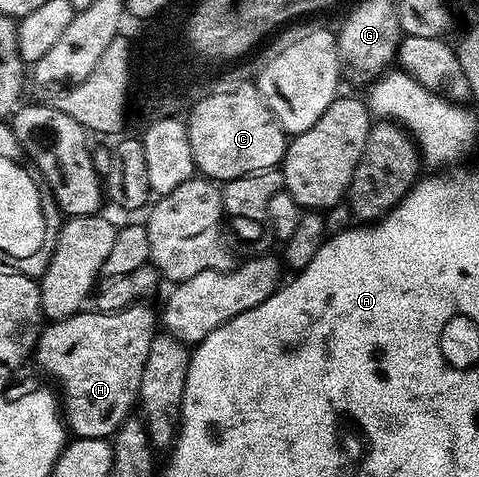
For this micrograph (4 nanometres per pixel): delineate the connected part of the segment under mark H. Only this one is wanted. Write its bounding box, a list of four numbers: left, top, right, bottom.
[33,302,157,440]

